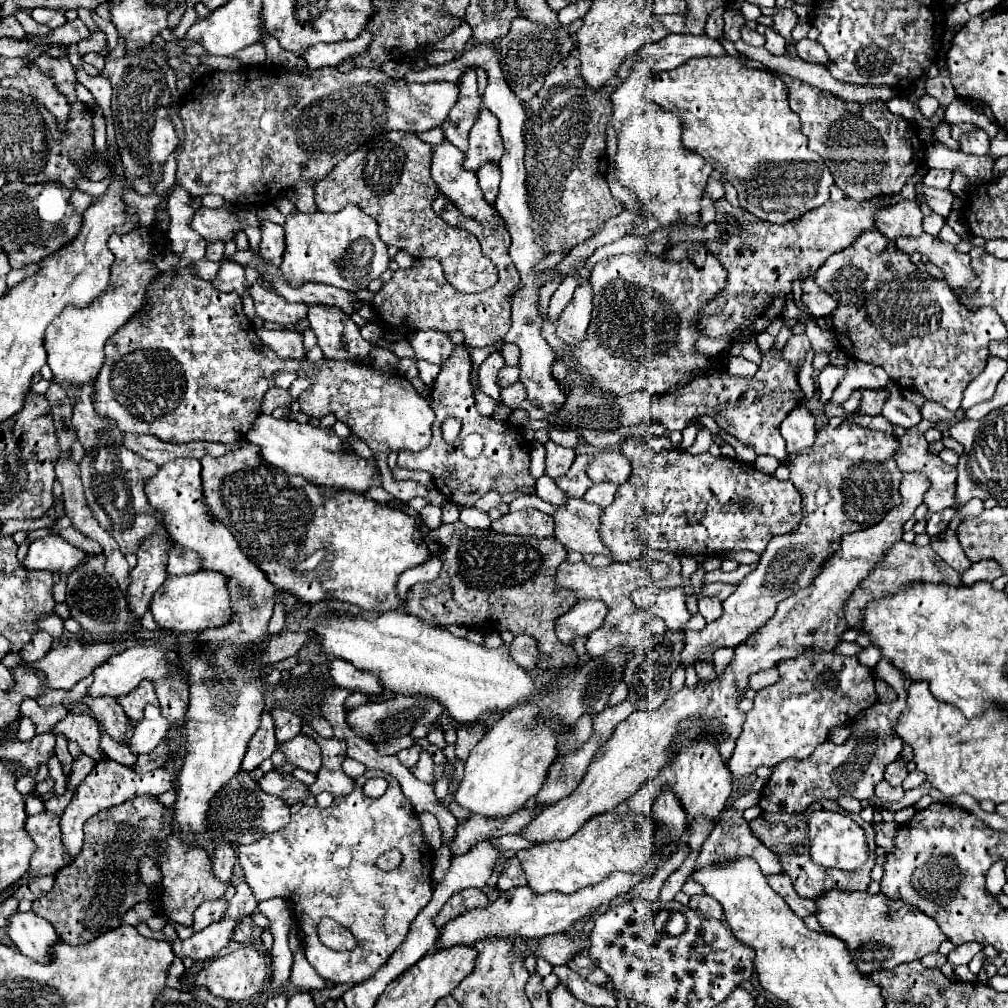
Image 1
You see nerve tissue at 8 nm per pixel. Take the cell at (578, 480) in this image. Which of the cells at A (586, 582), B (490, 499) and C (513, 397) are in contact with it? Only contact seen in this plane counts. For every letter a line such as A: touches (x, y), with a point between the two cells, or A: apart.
A: apart
B: apart
C: apart

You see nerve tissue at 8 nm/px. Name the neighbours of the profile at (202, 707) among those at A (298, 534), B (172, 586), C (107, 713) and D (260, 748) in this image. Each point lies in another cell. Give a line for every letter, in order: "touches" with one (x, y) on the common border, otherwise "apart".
A: touches (230, 532)
B: touches (230, 597)
C: apart
D: touches (250, 738)

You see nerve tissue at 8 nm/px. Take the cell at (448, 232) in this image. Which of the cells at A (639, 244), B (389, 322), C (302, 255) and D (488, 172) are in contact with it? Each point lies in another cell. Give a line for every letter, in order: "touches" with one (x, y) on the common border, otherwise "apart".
A: apart
B: touches (481, 252)
C: touches (364, 213)
D: apart

